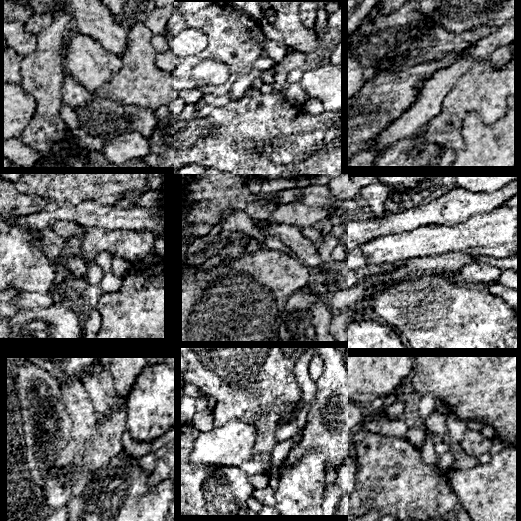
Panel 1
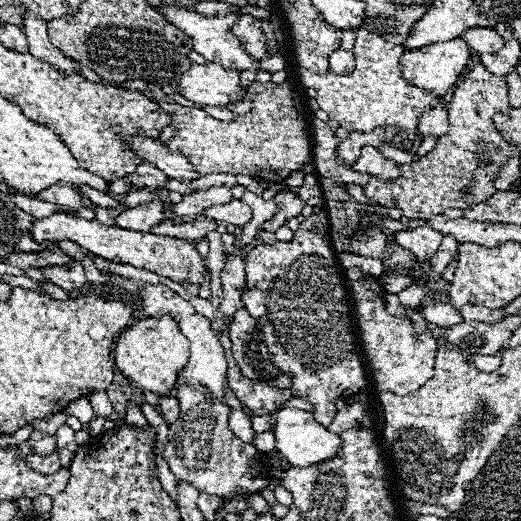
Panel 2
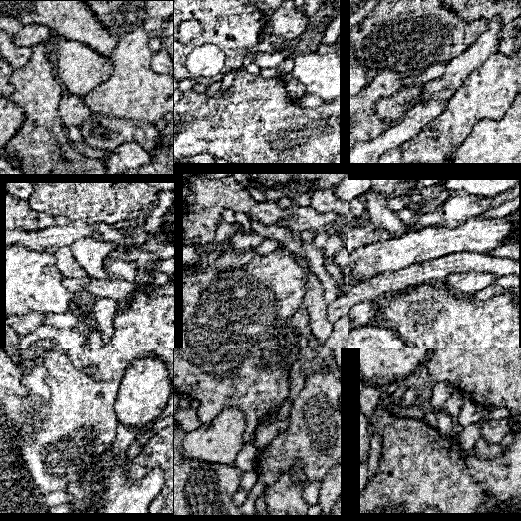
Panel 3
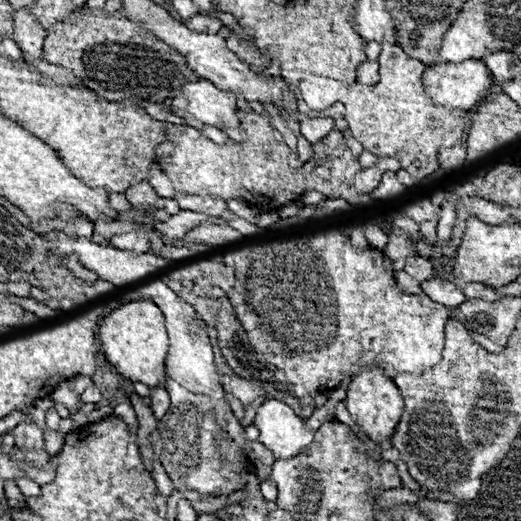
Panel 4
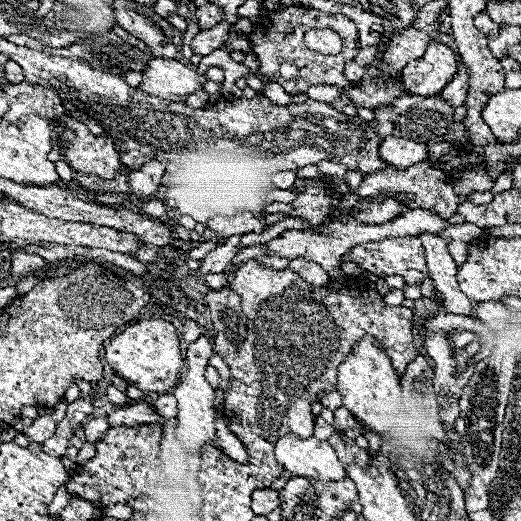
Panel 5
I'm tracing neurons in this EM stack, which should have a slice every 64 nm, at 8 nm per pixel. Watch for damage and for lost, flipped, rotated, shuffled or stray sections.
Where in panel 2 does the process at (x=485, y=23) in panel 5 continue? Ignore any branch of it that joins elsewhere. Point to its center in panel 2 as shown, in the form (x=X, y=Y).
(x=483, y=41)

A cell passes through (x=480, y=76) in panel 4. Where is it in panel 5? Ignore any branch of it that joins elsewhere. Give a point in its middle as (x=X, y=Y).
(x=426, y=77)

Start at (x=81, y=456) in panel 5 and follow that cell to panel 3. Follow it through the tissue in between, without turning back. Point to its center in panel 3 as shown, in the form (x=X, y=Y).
(x=444, y=426)

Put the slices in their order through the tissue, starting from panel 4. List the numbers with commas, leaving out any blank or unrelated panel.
4, 2, 3, 1, 5

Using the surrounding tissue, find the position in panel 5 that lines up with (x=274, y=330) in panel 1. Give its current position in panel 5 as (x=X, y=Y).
(x=254, y=337)

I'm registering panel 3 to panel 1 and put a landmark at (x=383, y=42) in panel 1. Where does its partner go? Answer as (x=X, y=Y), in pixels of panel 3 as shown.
(x=393, y=40)

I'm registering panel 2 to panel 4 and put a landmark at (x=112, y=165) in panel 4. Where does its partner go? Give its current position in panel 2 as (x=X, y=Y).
(x=116, y=148)

